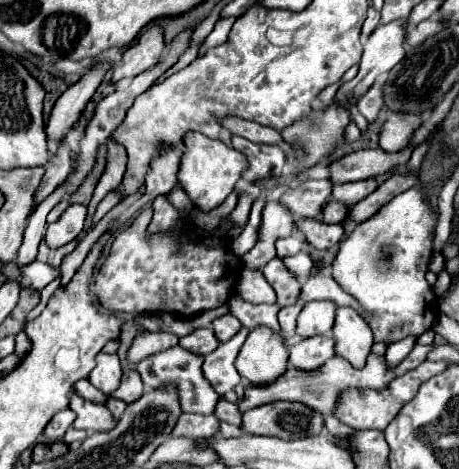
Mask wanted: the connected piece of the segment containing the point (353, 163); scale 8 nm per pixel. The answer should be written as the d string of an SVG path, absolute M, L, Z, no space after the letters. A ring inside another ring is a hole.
M381 148L359 150L359 152L343 156L341 160L331 162L329 166L331 180L337 184L337 182L355 182L355 180L375 178L379 174L387 174L395 166L405 168L409 156L411 156L411 148L405 148L397 154L385 152Z

